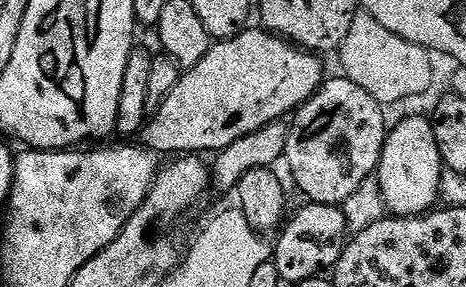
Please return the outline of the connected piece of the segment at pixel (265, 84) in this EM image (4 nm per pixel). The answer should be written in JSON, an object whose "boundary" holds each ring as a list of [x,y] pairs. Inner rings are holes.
{"boundary":[[[244,28],[231,38],[216,41],[209,52],[205,52],[205,60],[201,60],[201,64],[180,73],[173,92],[165,96],[165,100],[150,115],[141,131],[141,142],[146,149],[159,156],[183,156],[188,152],[203,152],[199,150],[218,152],[241,140],[241,136],[249,136],[249,132],[265,128],[265,124],[294,115],[299,107],[304,106],[316,94],[325,81],[323,62],[319,59],[322,57],[288,42],[278,34],[272,34],[269,30],[251,29]]]}

